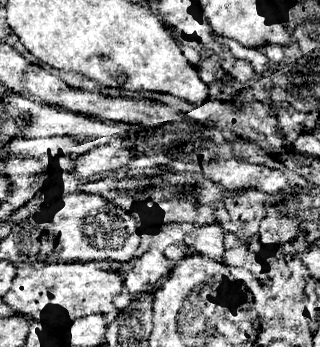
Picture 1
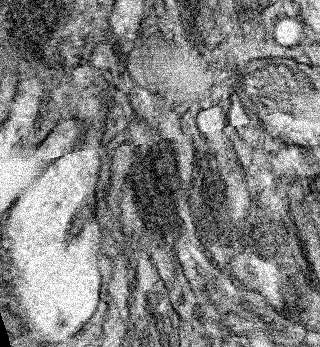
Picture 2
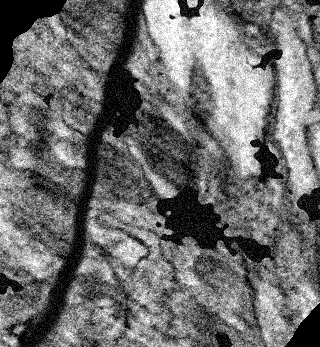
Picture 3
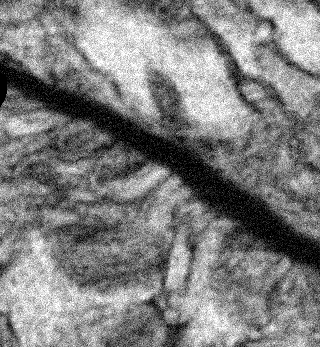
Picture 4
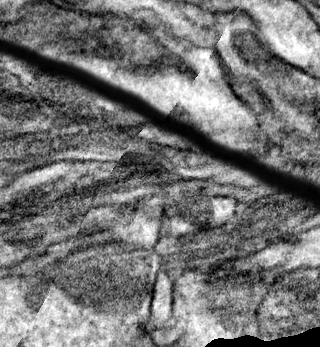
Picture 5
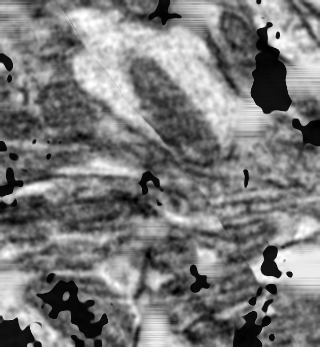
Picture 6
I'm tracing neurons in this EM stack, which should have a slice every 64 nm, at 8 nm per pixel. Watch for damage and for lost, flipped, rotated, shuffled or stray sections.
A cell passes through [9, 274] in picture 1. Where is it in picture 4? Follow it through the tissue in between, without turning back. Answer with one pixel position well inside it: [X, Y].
[9, 245]

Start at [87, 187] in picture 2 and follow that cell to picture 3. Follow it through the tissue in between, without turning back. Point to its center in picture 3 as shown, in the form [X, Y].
[227, 88]

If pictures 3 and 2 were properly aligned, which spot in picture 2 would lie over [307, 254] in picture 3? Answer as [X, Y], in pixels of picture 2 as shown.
[63, 32]

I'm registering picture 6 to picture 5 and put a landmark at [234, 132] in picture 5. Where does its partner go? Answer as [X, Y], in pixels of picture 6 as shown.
[227, 112]

